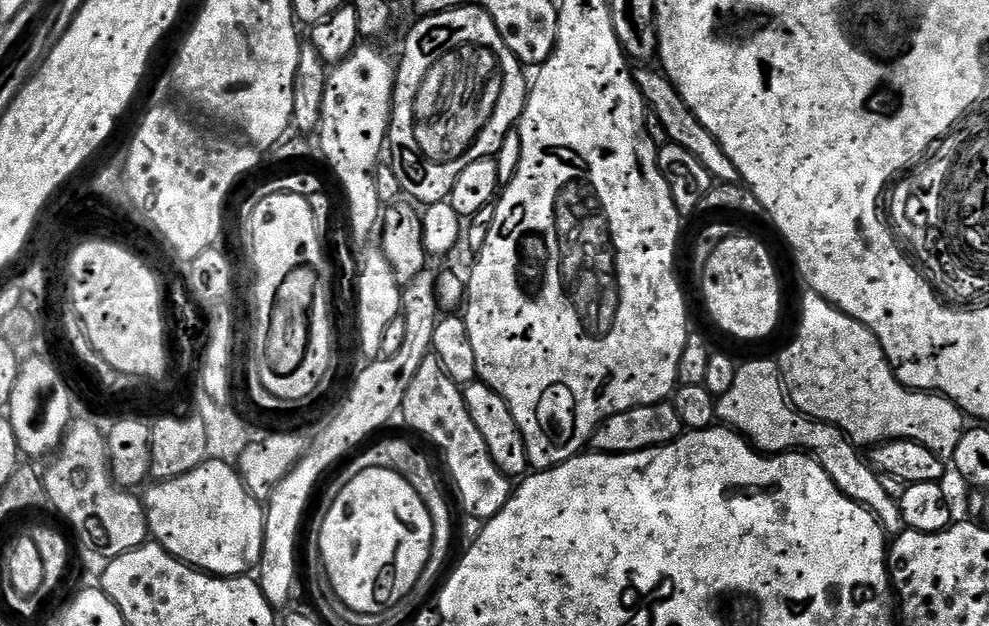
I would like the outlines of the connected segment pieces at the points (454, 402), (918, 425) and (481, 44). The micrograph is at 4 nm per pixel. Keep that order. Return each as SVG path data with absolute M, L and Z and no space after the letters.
M435 354L425 357L413 378L413 384L406 392L403 418L418 435L425 436L430 443L440 447L444 464L452 475L452 484L460 495L463 515L485 522L493 520L512 496L513 481L502 470L498 470L498 466L494 466L494 458L490 458L490 450L486 450L486 438L482 438L482 430L474 426L470 410L466 410L461 385L454 383L446 374Z
M811 290L805 293L804 301L800 304L800 329L792 344L786 345L784 353L778 356L780 375L792 405L804 415L842 430L857 446L879 446L889 440L909 440L926 446L926 450L939 456L955 457L958 442L966 431L963 410L938 392L917 392L914 388L906 387L897 378L878 338L865 324L850 318L818 293Z
M455 8L439 12L433 16L425 16L417 19L417 24L413 26L412 33L408 36L408 42L404 50L404 58L398 62L396 75L396 94L392 107L392 126L388 129L387 143L392 148L392 168L396 171L396 180L400 183L400 188L417 205L427 206L437 204L443 200L448 200L454 190L454 182L458 182L458 174L470 166L470 162L478 162L478 158L487 156L495 157L496 151L504 144L504 139L508 136L508 131L517 127L520 115L524 112L528 98L529 81L524 81L525 69L520 61L514 58L514 54L502 42L502 34L498 34L498 26L490 18L490 14L481 8Z

